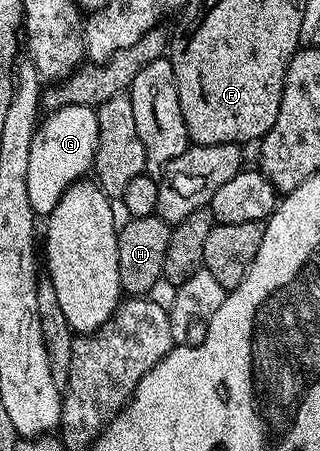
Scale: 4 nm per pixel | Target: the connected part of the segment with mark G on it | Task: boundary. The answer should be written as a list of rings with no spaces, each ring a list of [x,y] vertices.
[[[63,106],[60,110],[52,110],[50,113],[46,115],[36,125],[35,135],[33,136],[33,148],[29,152],[29,204],[33,204],[33,208],[35,209],[36,215],[46,216],[50,214],[53,208],[57,208],[57,200],[61,200],[61,196],[66,192],[72,184],[80,181],[84,177],[83,174],[92,169],[95,164],[95,153],[97,152],[97,113],[92,107],[89,106]]]

